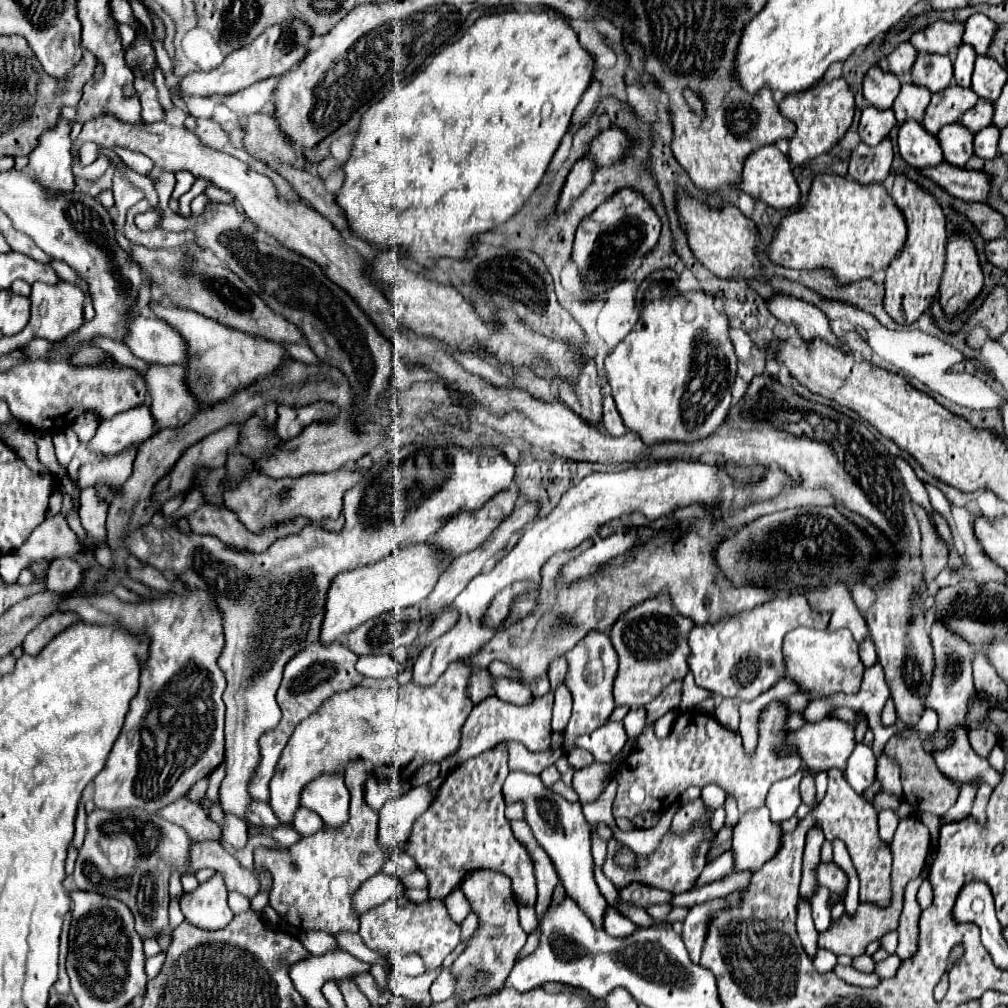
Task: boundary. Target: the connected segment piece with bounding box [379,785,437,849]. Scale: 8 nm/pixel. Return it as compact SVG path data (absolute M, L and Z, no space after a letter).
M419 785L411 791L403 793L397 799L389 799L379 811L379 843L383 847L397 847L409 837L409 827L413 827L413 819L429 807L429 799L433 799L433 787Z

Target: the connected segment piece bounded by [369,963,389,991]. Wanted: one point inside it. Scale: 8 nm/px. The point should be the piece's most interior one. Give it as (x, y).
(380, 973)

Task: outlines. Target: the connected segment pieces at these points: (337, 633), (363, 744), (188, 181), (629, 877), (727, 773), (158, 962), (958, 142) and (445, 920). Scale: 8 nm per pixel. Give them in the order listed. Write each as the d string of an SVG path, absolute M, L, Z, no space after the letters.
M417 543L403 547L379 563L365 565L353 571L339 573L329 587L325 617L319 631L319 641L323 645L341 641L349 631L355 631L361 623L385 613L385 611L401 611L409 605L423 603L433 591L439 573L447 567L447 561L441 561L439 553L431 543Z
M457 659L429 687L417 687L411 679L405 685L377 689L353 687L325 701L315 715L297 725L271 779L269 805L281 823L291 823L305 785L325 773L345 773L347 763L355 759L369 761L379 783L403 789L403 783L409 783L421 765L439 763L451 755L459 747L461 727L473 709L473 701L465 695L469 675L473 675L473 667Z
M179 171L179 173L175 173L175 177L177 177L177 185L175 185L171 197L179 199L181 195L185 195L185 191L191 189L191 185L195 183L195 179L193 179L193 175L189 175L189 171Z
M711 813L707 815L707 821L703 825L697 825L693 831L689 831L683 837L675 837L675 835L667 833L661 841L661 845L657 847L657 851L651 857L639 857L637 871L625 871L623 867L619 867L613 861L613 855L615 855L615 851L621 843L611 839L609 841L609 853L607 853L607 859L605 859L605 865L603 865L603 873L613 881L615 887L625 887L633 881L639 881L639 883L659 887L659 889L665 889L665 891L671 891L671 893L689 891L693 887L695 879L699 877L703 865L705 865L705 853L709 851L709 845L713 841L713 835L709 833L709 817L711 817Z
M773 701L759 713L759 737L753 755L747 755L739 731L723 727L713 715L703 711L681 713L665 739L657 739L653 729L645 729L639 745L629 753L615 773L619 781L613 803L615 819L633 819L645 811L663 813L681 797L687 787L705 787L709 783L723 787L723 791L737 801L741 815L745 815L745 811L763 807L769 787L779 779L795 775L801 767L801 757L797 751L785 753L785 741L791 733L787 729L789 715L791 713L785 701Z
M161 951L159 955L153 955L153 957L149 957L149 959L147 959L147 963L145 963L147 979L153 979L153 977L155 977L155 975L161 971L163 963L165 963L165 953L163 953L163 951Z
M963 123L945 125L937 133L941 147L943 147L945 161L963 167L969 161L969 157L973 155L973 135L975 133L971 129L967 129Z
M405 897L389 899L361 915L359 931L363 933L363 941L369 947L381 949L383 953L389 953L389 947L397 953L421 953L427 973L440 967L444 959L461 943L461 925L451 919L443 899L429 899L427 903L419 905L407 901Z

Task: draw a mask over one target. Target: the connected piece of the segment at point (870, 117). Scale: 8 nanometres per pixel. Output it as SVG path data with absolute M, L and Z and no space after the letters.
M865 107L861 113L861 123L859 123L861 141L867 145L877 145L883 137L889 135L889 131L895 125L897 125L897 119L891 109Z

